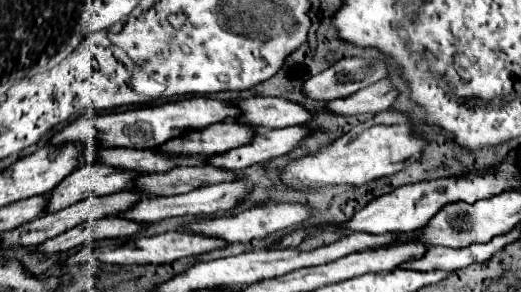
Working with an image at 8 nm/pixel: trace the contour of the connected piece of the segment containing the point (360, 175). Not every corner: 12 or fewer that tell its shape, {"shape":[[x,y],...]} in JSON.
{"shape":[[387,110],[289,160],[289,190],[363,186],[421,156],[407,116]]}

